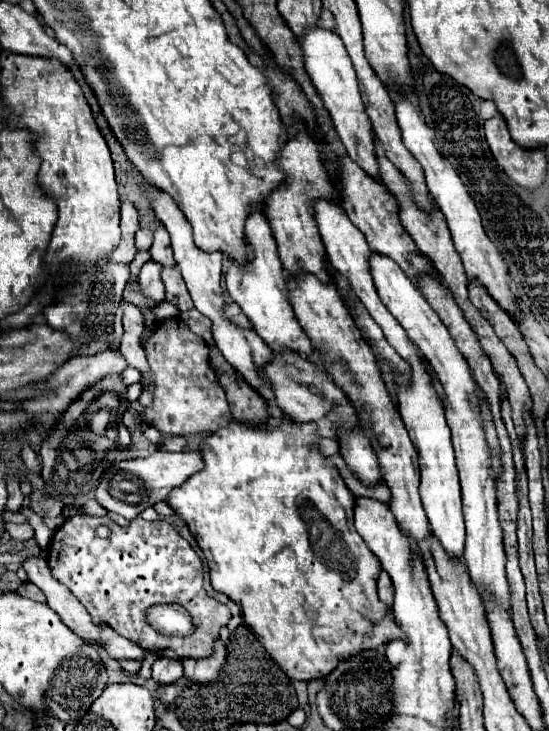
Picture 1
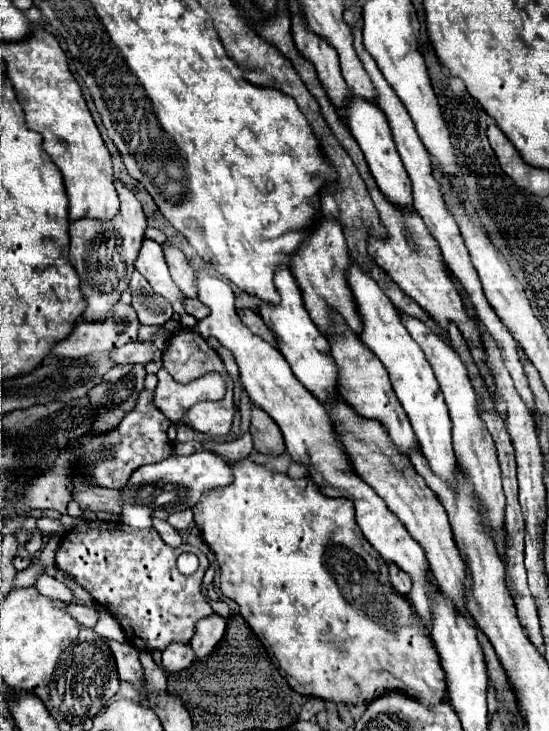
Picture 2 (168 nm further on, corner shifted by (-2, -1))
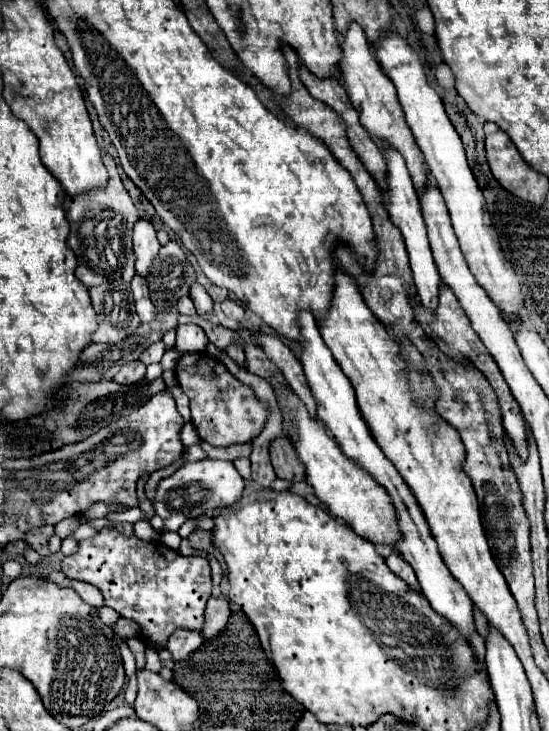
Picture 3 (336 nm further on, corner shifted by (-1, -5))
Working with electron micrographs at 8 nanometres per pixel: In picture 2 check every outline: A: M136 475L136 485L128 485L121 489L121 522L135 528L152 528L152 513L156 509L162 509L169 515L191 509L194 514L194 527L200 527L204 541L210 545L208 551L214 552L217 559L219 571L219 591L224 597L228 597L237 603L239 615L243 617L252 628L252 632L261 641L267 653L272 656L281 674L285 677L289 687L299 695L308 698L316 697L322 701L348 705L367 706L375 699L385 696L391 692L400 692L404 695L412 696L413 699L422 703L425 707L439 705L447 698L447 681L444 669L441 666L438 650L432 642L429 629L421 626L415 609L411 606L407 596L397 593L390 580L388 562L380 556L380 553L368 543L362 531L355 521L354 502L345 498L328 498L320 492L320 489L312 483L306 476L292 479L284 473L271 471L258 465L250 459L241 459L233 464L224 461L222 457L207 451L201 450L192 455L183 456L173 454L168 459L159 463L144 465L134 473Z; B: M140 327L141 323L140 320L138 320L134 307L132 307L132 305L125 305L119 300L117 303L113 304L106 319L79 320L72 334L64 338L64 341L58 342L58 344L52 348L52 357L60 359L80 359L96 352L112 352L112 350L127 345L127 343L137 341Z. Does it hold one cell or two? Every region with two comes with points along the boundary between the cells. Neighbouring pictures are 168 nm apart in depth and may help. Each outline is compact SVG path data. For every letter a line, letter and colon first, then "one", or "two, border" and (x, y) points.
A: two, border (231, 464), (232, 482), (225, 486), (206, 490), (192, 509)
B: one

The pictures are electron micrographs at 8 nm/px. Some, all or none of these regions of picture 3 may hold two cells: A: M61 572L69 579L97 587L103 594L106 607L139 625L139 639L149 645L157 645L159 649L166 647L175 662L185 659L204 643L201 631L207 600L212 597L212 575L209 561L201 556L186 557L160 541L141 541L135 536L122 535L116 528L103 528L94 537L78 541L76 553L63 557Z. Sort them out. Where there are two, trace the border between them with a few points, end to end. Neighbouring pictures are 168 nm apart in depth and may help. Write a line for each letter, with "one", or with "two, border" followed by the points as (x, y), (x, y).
A: two, border (200, 631), (179, 628), (168, 638), (166, 646)

